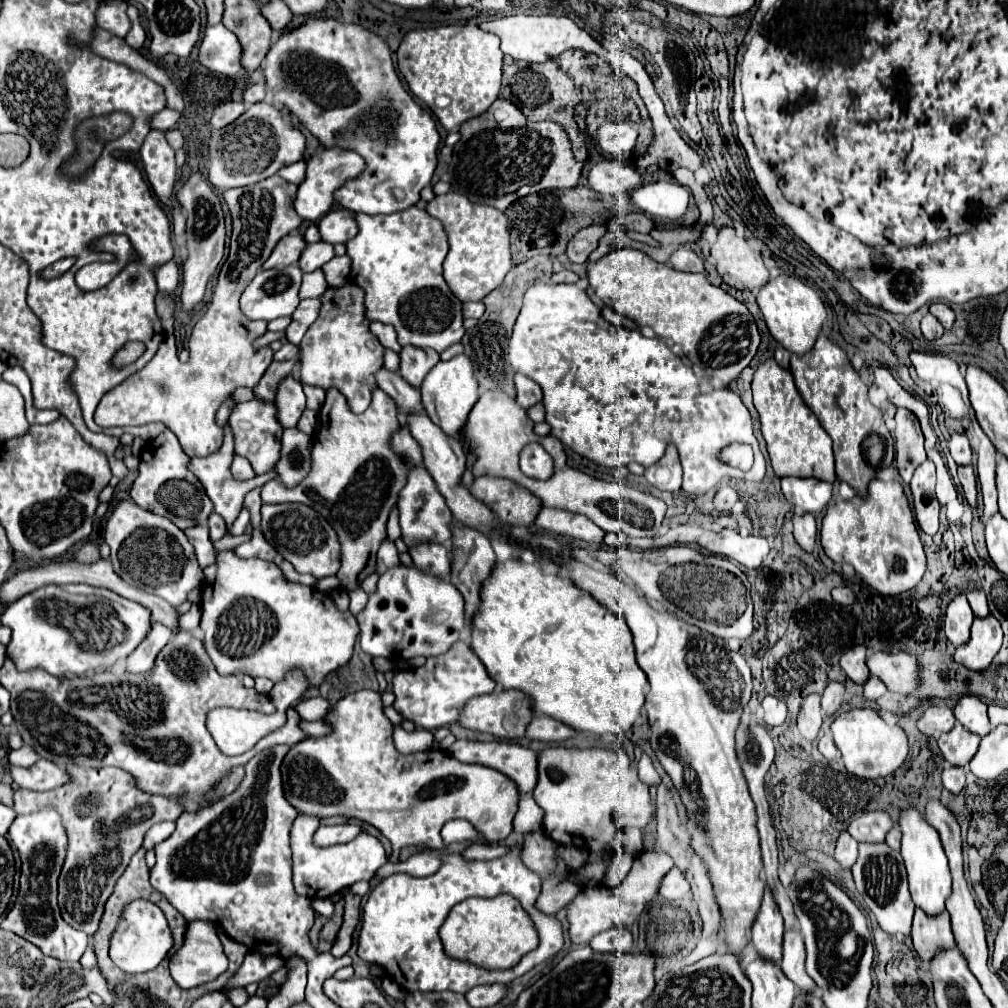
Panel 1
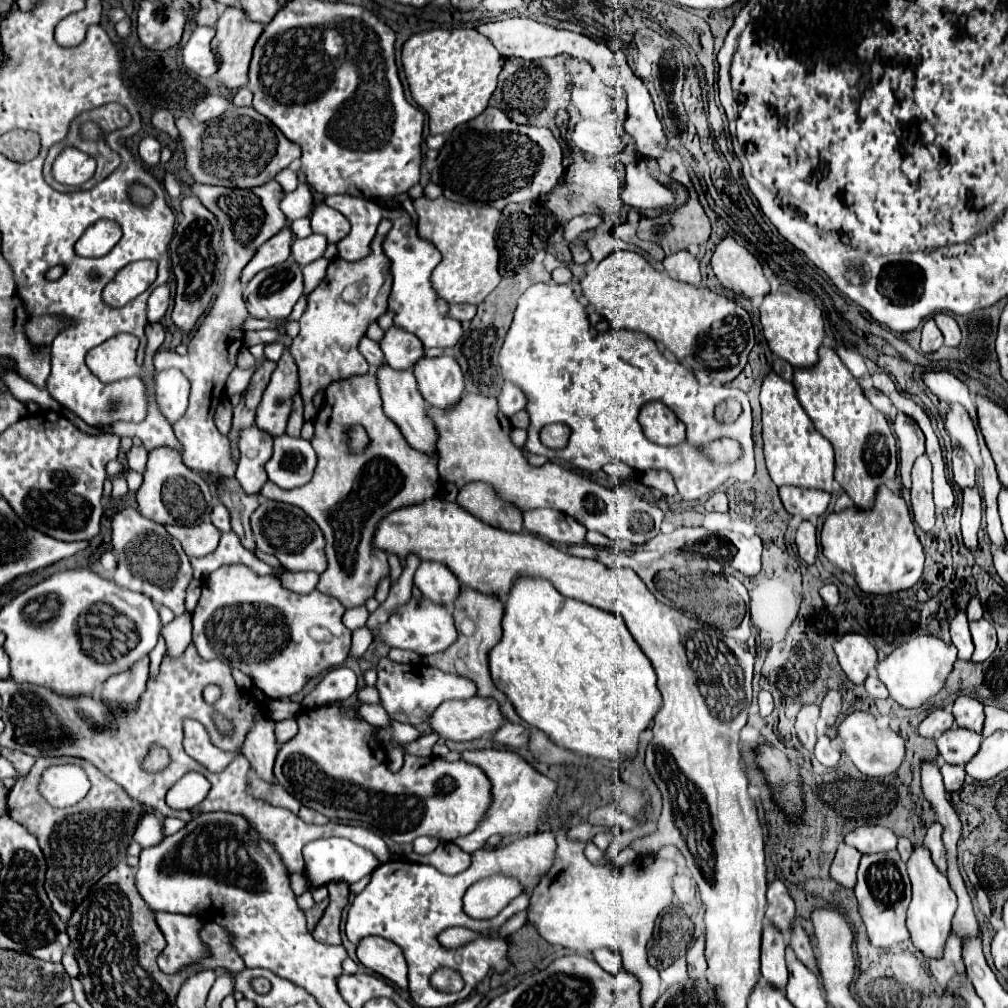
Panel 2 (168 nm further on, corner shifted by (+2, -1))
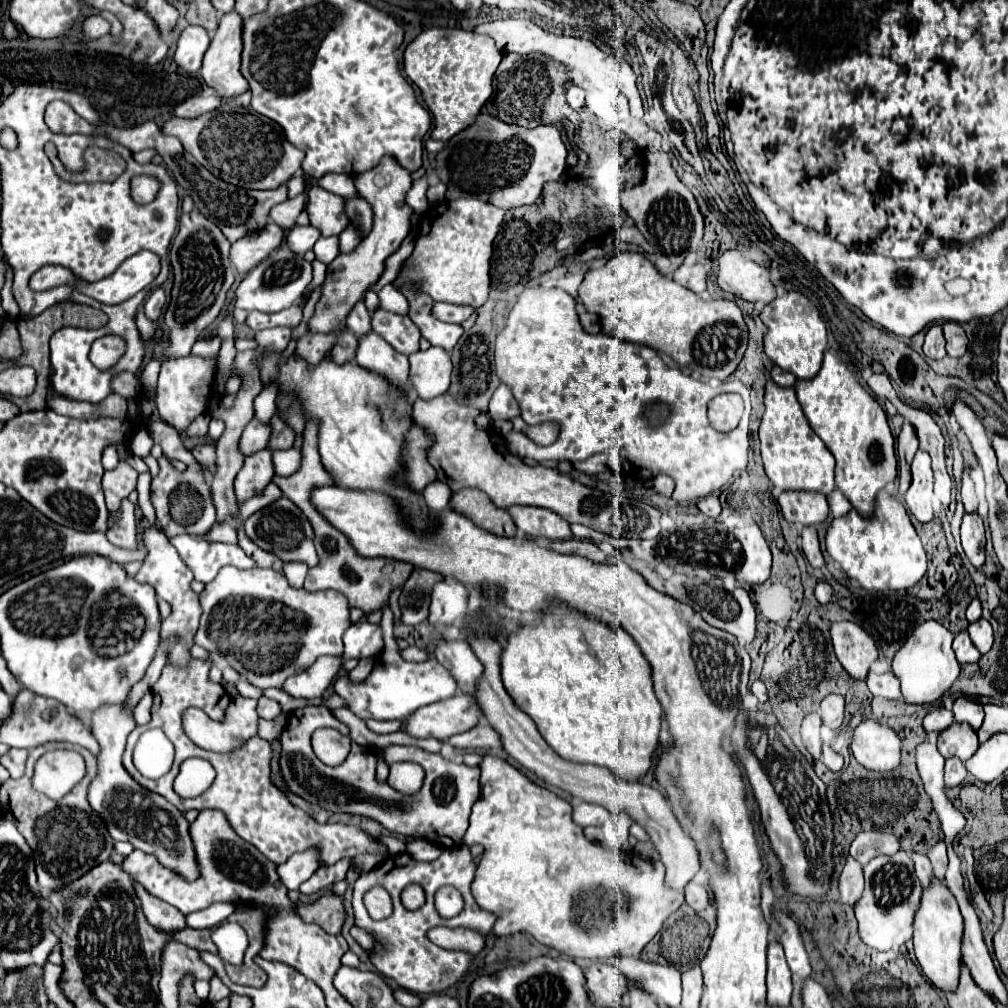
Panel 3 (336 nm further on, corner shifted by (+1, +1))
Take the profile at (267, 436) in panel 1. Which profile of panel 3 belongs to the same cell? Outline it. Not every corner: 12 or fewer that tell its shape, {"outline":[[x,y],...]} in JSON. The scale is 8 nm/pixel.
{"outline":[[270,450],[244,458],[234,482],[236,502],[260,494],[272,482]]}

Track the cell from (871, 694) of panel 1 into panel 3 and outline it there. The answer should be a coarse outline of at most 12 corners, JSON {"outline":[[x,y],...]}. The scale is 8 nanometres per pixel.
{"outline":[[870,672],[868,688],[874,696],[898,700],[900,682],[892,672]]}

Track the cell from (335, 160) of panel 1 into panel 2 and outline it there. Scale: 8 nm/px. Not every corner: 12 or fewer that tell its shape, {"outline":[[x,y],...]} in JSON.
{"outline":[[307,182],[285,194],[281,210],[289,222],[311,216],[313,194]]}

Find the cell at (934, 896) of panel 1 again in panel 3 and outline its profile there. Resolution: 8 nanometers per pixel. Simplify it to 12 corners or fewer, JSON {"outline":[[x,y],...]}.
{"outline":[[942,880],[914,918],[914,954],[942,992],[958,988],[964,920]]}

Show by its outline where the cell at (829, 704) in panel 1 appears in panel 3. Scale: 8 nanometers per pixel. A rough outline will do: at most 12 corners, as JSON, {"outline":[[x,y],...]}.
{"outline":[[830,694],[822,700],[822,724],[840,728],[844,698]]}

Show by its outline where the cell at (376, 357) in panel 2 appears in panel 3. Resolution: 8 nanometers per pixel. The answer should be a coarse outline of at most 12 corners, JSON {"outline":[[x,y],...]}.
{"outline":[[364,300],[352,306],[346,326],[356,338],[372,330]]}

